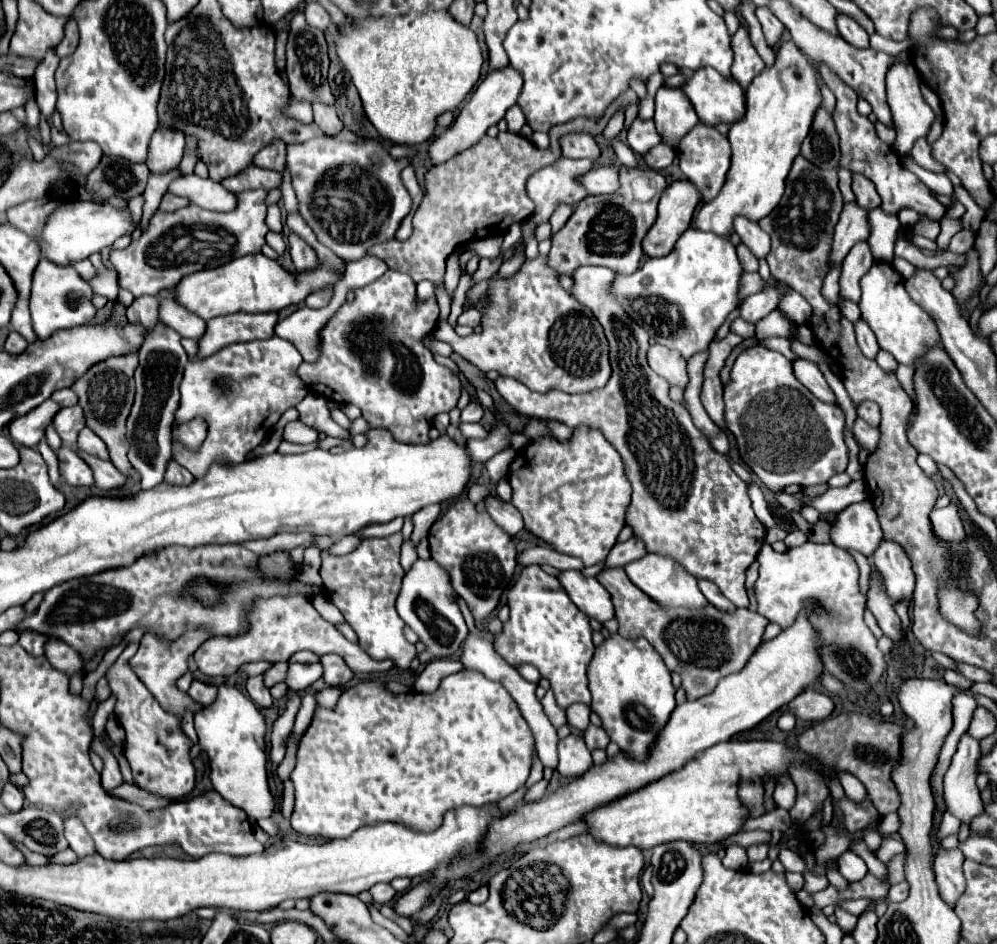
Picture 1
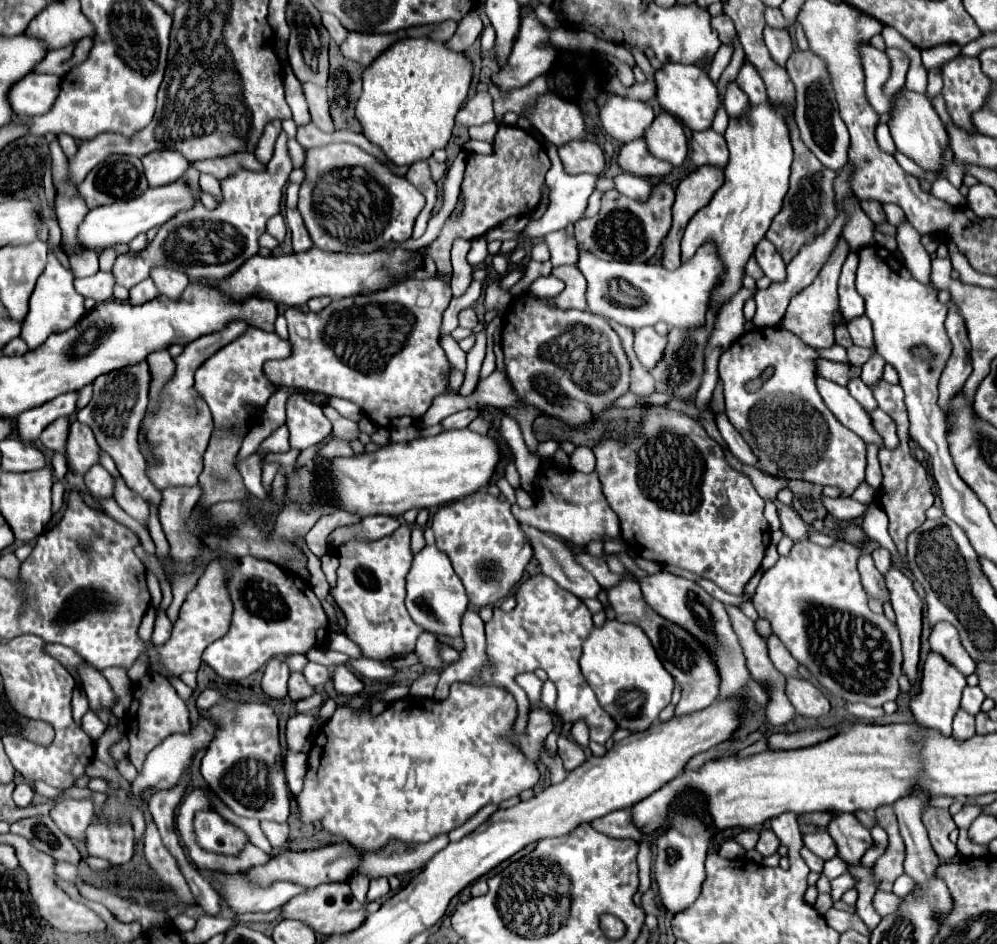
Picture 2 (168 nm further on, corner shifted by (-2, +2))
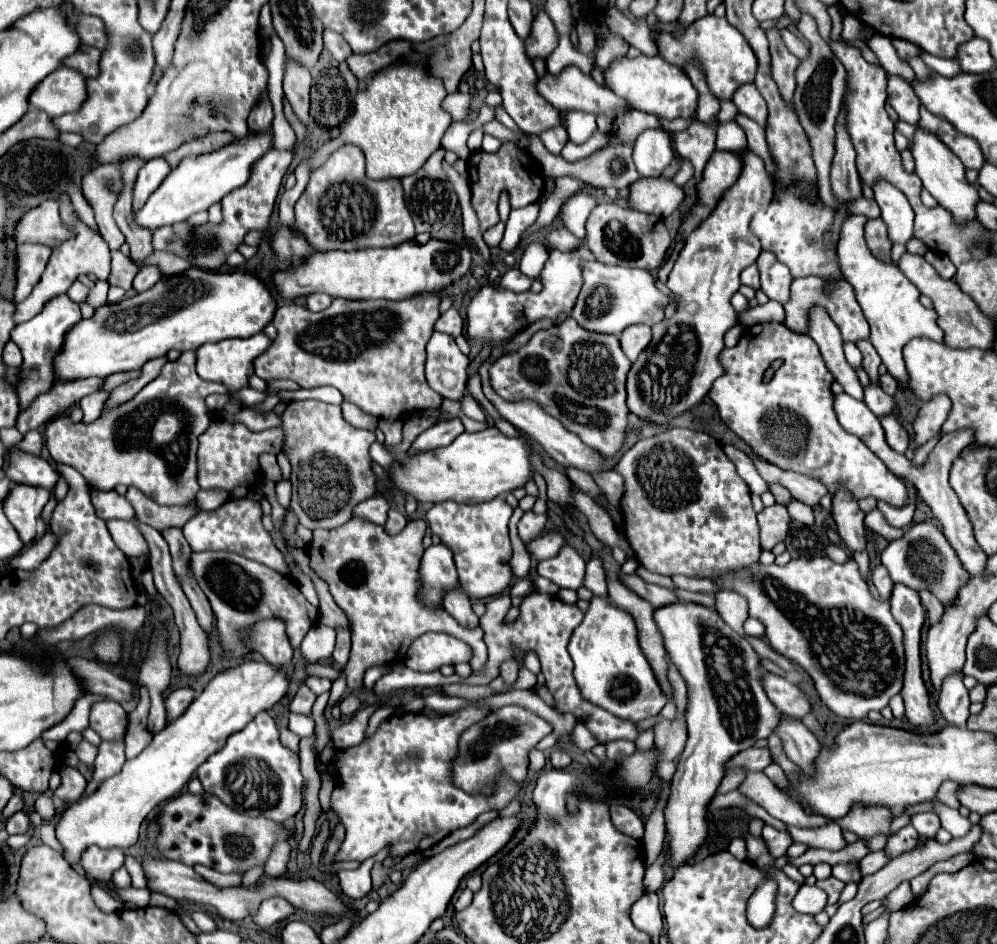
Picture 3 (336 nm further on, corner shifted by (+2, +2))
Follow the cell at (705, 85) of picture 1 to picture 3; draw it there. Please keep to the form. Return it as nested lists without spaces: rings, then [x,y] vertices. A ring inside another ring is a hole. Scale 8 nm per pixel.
[[[637,56],[633,60],[629,58],[619,58],[605,70],[605,80],[607,86],[617,94],[623,96],[625,100],[631,100],[631,104],[647,114],[655,114],[665,120],[693,120],[697,114],[697,100],[699,92],[695,90],[693,82],[689,76],[681,70],[675,68],[673,64],[665,62],[661,56]]]

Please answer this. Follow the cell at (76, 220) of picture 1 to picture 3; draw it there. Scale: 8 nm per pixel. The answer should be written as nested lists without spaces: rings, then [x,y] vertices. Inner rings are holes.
[[[271,132],[249,134],[247,138],[237,140],[237,144],[229,144],[215,154],[189,156],[187,160],[183,160],[183,164],[169,172],[167,180],[163,180],[163,184],[149,196],[145,206],[133,212],[133,222],[141,228],[157,230],[167,224],[185,222],[189,216],[207,210],[211,204],[219,202],[225,194],[247,182],[251,164],[257,160],[257,156],[263,156],[269,150],[271,138],[273,138]]]

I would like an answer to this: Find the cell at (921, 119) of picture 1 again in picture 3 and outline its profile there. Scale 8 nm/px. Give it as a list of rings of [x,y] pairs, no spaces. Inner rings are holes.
[[[919,124],[915,126],[915,134],[909,144],[909,150],[915,158],[915,174],[921,178],[923,188],[927,188],[931,192],[931,196],[935,196],[939,200],[939,204],[957,218],[959,224],[969,218],[975,218],[975,204],[979,200],[979,194],[973,184],[965,182],[963,162],[933,132],[921,128]]]

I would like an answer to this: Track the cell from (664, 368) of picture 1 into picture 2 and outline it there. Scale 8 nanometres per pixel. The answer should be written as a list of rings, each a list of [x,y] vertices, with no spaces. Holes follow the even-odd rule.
[[[639,328],[635,332],[635,342],[633,342],[633,350],[639,358],[639,362],[651,370],[663,356],[663,350],[667,346],[667,338],[659,336],[655,332],[655,328]]]

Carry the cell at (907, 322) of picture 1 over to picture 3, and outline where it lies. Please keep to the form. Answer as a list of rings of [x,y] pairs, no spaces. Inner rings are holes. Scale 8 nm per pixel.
[[[851,216],[845,220],[843,228],[841,228],[841,238],[837,244],[837,256],[839,256],[839,266],[843,276],[851,282],[857,302],[871,326],[871,344],[875,346],[877,354],[881,356],[883,364],[887,366],[889,374],[901,384],[901,392],[905,396],[905,400],[909,404],[917,406],[917,396],[909,390],[909,376],[907,376],[907,368],[903,364],[903,354],[901,348],[917,336],[927,336],[937,340],[939,344],[943,342],[943,330],[939,330],[937,324],[937,316],[935,310],[927,310],[921,302],[919,296],[921,292],[915,288],[915,284],[911,284],[903,272],[889,262],[883,262],[879,258],[875,258],[865,242],[863,236],[863,224],[867,222],[865,216]]]

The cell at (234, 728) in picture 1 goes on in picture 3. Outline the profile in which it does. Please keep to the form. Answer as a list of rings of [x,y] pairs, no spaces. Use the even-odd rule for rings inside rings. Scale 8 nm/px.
[[[259,712],[241,732],[231,734],[227,744],[209,756],[205,764],[201,764],[197,778],[207,794],[217,796],[235,812],[265,816],[279,824],[295,816],[303,804],[303,776],[299,772],[299,758],[279,742],[279,730],[267,712]],[[255,762],[257,766],[261,764],[263,770],[253,770],[251,766],[255,766]]]

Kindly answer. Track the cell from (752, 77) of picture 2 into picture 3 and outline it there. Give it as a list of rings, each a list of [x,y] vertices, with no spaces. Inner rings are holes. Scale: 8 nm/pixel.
[[[743,84],[737,88],[737,92],[733,94],[733,104],[737,106],[737,110],[745,116],[749,116],[751,120],[755,120],[757,124],[765,126],[767,120],[767,106],[763,96],[759,94],[755,84]]]

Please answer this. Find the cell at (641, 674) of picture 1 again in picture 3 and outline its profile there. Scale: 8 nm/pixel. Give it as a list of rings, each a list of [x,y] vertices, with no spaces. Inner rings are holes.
[[[593,596],[591,606],[585,612],[585,620],[575,628],[569,654],[575,662],[575,680],[583,698],[615,714],[617,718],[639,722],[657,716],[667,704],[663,688],[639,648],[637,626],[629,612],[617,608],[607,596]]]

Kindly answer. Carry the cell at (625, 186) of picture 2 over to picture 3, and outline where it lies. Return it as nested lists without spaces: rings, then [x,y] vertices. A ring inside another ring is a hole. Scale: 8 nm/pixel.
[[[639,178],[629,184],[627,202],[633,210],[667,218],[683,202],[683,190],[667,178]]]

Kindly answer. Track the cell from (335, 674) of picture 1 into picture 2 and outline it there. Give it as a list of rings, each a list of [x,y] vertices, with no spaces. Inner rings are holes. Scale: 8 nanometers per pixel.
[[[337,666],[335,674],[333,674],[333,686],[339,694],[345,696],[357,696],[363,690],[363,682],[347,668],[347,666]]]

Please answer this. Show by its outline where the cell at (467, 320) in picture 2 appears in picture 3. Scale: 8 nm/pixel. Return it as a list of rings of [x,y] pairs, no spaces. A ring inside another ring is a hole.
[[[449,308],[445,314],[441,314],[441,318],[435,324],[435,330],[439,332],[447,332],[451,336],[459,336],[463,332],[463,318],[455,308]]]

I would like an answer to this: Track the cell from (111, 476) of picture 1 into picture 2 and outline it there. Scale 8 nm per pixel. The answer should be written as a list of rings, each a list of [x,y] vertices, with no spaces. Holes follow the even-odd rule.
[[[123,478],[115,480],[115,502],[131,516],[135,518],[139,524],[147,526],[147,516],[149,516],[149,504],[137,496],[135,492],[131,492],[127,488],[127,484],[123,482]]]

